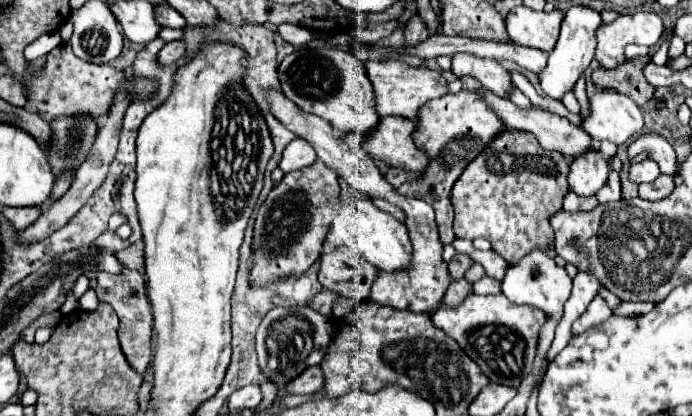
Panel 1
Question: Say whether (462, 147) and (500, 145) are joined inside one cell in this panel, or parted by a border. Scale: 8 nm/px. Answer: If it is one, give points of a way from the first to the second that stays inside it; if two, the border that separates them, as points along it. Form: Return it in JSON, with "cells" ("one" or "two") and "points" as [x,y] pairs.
{"cells":"two","points":[[453,226],[455,211],[454,204],[450,199],[450,193],[454,183],[460,178],[468,163],[476,159],[484,150],[484,147],[505,128]]}

